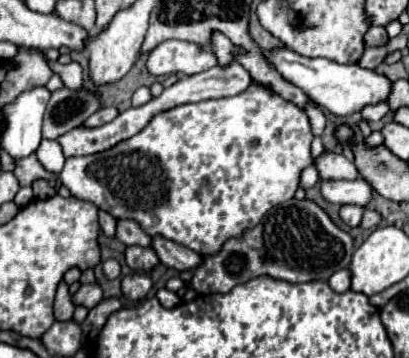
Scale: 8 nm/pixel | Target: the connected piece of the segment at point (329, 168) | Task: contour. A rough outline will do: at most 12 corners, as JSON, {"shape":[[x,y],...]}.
{"shape":[[324,151],[314,161],[322,179],[356,179],[356,165]]}

